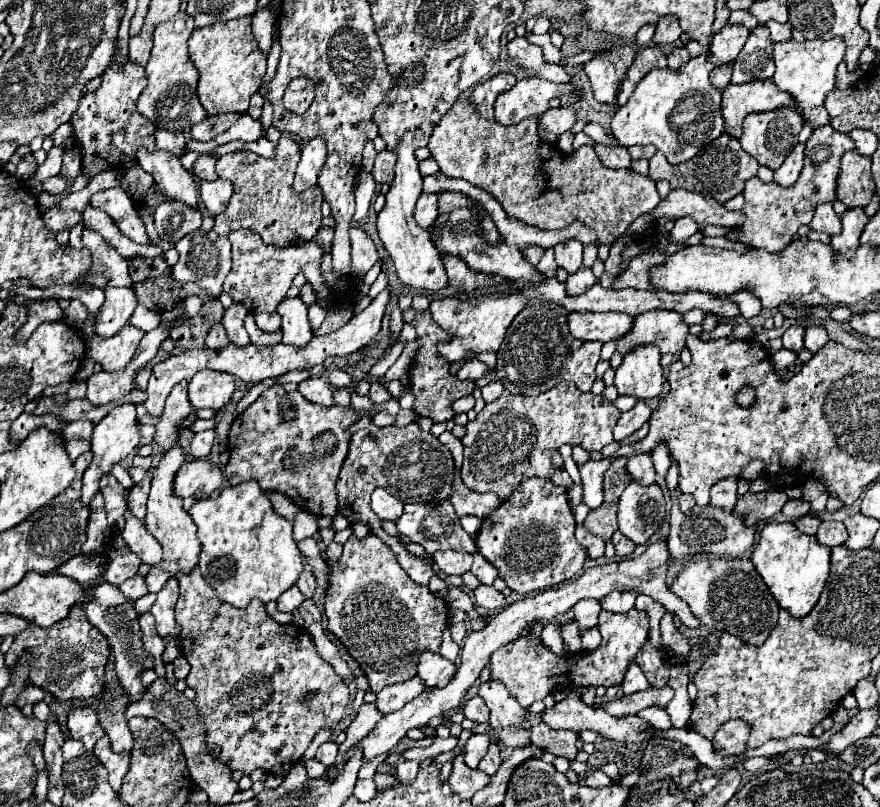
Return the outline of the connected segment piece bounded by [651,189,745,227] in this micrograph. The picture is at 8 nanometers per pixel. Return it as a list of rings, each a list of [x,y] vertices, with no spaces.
[[[683,189],[671,191],[669,197],[663,199],[659,207],[651,213],[651,217],[655,219],[659,219],[659,215],[665,215],[675,221],[685,215],[691,215],[699,223],[699,227],[705,227],[705,225],[735,227],[735,225],[741,225],[741,221],[745,219],[741,211],[727,211],[721,203],[713,201],[713,197],[697,195]]]

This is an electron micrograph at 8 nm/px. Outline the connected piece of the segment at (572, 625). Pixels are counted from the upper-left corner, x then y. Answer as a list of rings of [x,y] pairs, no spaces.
[[[575,619],[569,620],[562,628],[561,636],[569,651],[581,651],[579,627]]]

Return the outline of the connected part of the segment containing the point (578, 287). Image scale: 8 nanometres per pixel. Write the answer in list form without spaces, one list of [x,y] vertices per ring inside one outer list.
[[[581,267],[577,273],[573,273],[573,275],[567,277],[565,289],[567,289],[567,295],[577,297],[577,295],[583,295],[595,283],[597,283],[597,277],[593,275],[593,271],[587,269],[587,267]]]

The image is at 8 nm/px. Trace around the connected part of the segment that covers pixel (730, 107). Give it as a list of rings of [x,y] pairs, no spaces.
[[[771,79],[753,81],[743,85],[727,85],[723,89],[723,119],[725,131],[731,137],[741,137],[743,119],[755,111],[773,111],[779,107],[793,107],[799,111],[797,101],[789,93],[779,91]]]

